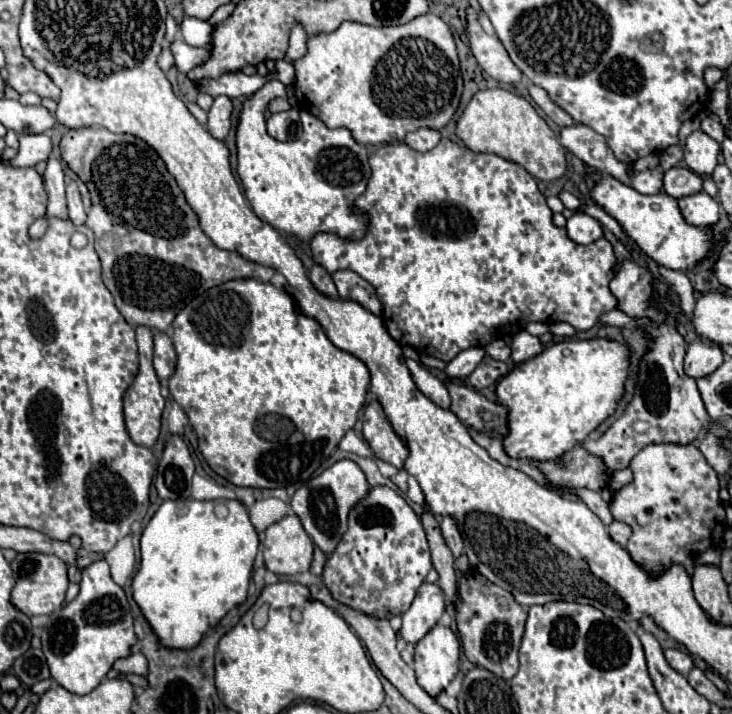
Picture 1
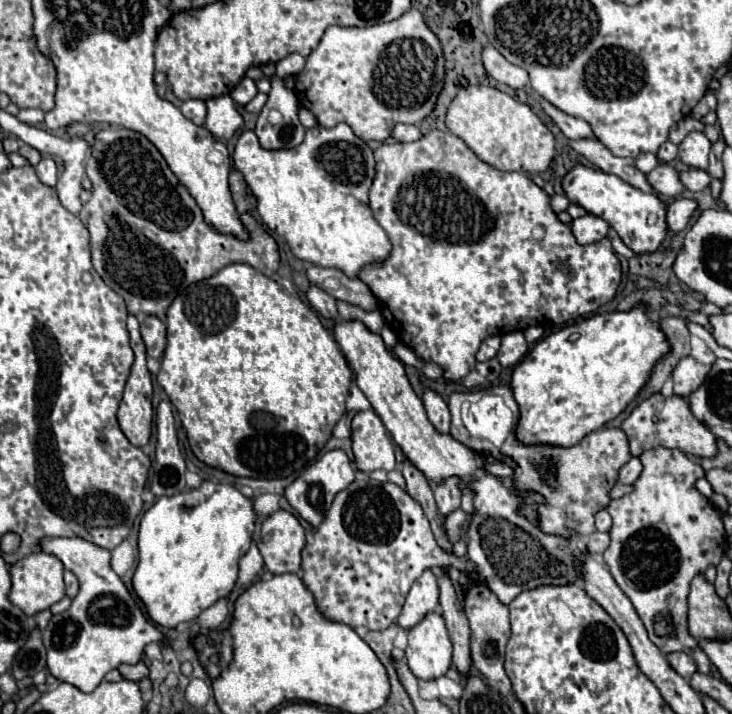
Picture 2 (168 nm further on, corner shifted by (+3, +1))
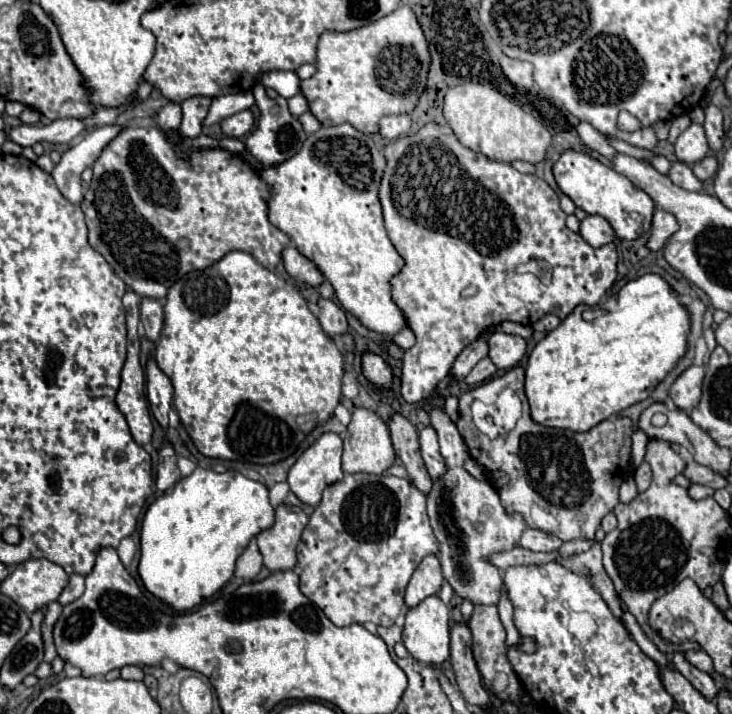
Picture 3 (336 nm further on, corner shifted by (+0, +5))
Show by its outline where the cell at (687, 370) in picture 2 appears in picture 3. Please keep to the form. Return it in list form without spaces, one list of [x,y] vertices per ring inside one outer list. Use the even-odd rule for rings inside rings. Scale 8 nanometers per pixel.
[[[690,365],[670,387],[670,397],[674,399],[678,409],[692,411],[702,395],[702,379],[704,379],[704,367],[702,365]]]

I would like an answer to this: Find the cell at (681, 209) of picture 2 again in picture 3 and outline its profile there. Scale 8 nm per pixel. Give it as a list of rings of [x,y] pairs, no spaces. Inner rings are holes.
[[[656,209],[654,213],[654,219],[652,219],[652,235],[650,235],[650,241],[648,241],[648,249],[652,251],[658,251],[666,245],[666,241],[680,229],[678,225],[678,219],[670,213],[670,211],[664,211],[664,209]]]

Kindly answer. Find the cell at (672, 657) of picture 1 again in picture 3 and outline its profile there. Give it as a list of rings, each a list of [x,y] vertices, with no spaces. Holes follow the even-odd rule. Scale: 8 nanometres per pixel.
[[[686,651],[684,657],[686,657],[688,663],[692,663],[694,667],[698,667],[700,671],[712,673],[712,669],[714,669],[714,667],[712,667],[712,659],[708,657],[706,651]]]

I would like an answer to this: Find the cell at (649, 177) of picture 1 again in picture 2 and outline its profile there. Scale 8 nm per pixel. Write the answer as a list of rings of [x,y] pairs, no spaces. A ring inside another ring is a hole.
[[[659,163],[649,175],[647,175],[649,183],[653,185],[655,193],[667,195],[667,197],[677,197],[685,191],[681,179],[679,179],[679,171],[673,169],[667,163]]]

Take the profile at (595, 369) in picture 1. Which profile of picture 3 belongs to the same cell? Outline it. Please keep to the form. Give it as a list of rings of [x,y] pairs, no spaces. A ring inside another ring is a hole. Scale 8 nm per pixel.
[[[642,275],[640,279],[626,283],[612,299],[600,305],[606,313],[590,323],[582,321],[582,313],[588,308],[580,305],[554,331],[548,333],[528,357],[526,397],[530,403],[530,415],[540,425],[570,429],[576,433],[590,431],[604,419],[646,399],[686,353],[690,317],[686,307],[680,305],[678,295],[660,275]]]

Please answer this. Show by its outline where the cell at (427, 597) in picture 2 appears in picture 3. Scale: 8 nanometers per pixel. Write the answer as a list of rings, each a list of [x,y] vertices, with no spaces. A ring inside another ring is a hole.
[[[434,555],[424,557],[406,587],[406,607],[412,609],[422,599],[436,595],[442,583],[444,583],[444,575],[442,575],[440,561]]]

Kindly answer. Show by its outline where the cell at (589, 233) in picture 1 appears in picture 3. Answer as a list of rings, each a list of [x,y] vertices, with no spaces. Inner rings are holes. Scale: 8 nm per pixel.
[[[586,215],[586,219],[580,223],[580,235],[592,247],[602,247],[614,241],[614,229],[600,215]]]

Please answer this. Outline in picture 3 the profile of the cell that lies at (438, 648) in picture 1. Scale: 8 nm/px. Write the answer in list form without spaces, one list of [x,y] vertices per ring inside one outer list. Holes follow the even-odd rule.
[[[436,595],[406,611],[402,641],[416,661],[442,665],[450,657],[450,615]]]

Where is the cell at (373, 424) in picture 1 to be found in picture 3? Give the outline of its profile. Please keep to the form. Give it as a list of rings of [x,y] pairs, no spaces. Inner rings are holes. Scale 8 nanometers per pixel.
[[[356,409],[352,413],[352,421],[348,425],[344,437],[344,455],[342,455],[342,469],[346,473],[382,473],[394,465],[396,453],[390,439],[388,425],[368,409]]]

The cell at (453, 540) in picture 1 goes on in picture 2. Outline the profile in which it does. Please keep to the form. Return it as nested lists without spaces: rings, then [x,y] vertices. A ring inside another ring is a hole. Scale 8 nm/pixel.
[[[443,479],[437,485],[433,485],[435,491],[435,501],[441,511],[441,515],[451,513],[461,505],[461,489],[459,489],[461,479]]]

